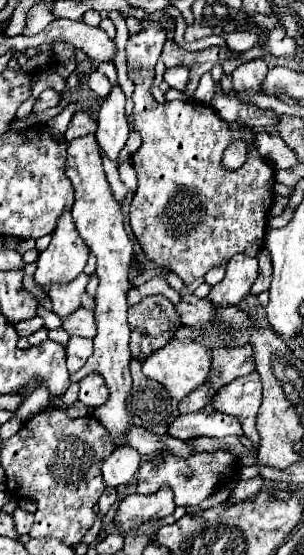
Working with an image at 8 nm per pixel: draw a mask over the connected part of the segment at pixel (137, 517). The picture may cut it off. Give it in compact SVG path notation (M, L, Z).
M160 488L156 494L140 496L132 494L126 496L116 512L116 524L120 528L120 534L126 536L130 528L148 522L148 520L160 520L174 514L174 492L170 488Z

